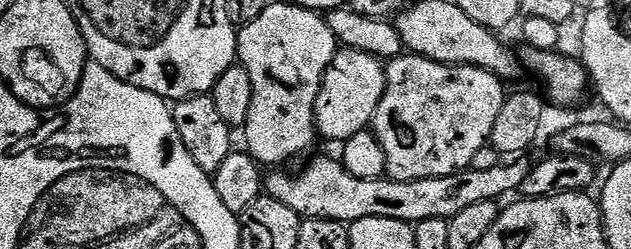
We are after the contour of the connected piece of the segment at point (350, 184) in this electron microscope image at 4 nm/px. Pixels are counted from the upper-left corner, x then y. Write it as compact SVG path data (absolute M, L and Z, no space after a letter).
M522 156L517 160L503 161L496 168L484 168L483 170L467 168L443 178L425 178L419 182L396 182L389 177L377 178L376 180L360 180L356 176L352 176L352 172L344 169L337 157L314 158L299 174L271 173L274 175L271 178L269 175L265 179L264 190L269 197L280 200L280 204L288 204L288 208L292 208L292 212L296 212L303 219L327 218L333 222L349 224L365 218L387 218L388 220L400 220L401 222L417 224L433 218L449 220L454 218L457 213L462 212L464 208L471 207L472 204L480 204L482 201L497 203L505 194L510 194L513 190L514 193L521 191L532 165L531 159L528 159L529 157Z

